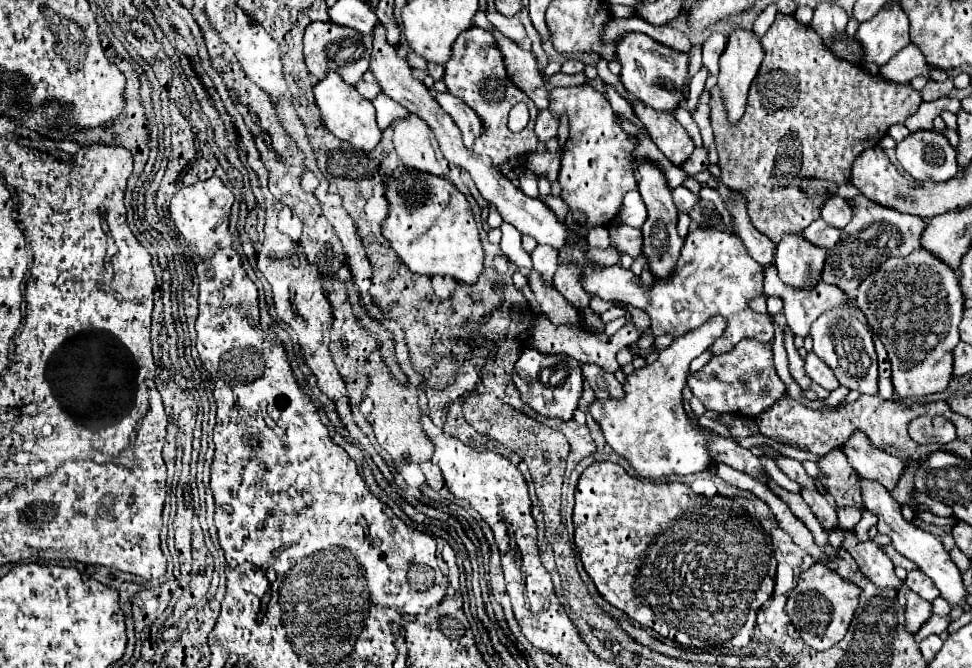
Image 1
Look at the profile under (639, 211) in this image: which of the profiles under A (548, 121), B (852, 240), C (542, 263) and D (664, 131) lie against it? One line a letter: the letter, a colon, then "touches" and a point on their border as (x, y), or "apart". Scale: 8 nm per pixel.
A: apart
B: apart
C: apart
D: apart

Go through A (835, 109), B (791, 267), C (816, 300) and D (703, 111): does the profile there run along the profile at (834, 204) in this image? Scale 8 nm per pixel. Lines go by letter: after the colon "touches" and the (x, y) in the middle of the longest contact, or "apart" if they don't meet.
A: touches (820, 207)
B: apart
C: apart
D: apart

